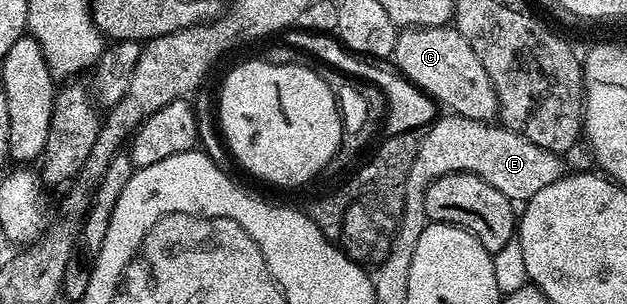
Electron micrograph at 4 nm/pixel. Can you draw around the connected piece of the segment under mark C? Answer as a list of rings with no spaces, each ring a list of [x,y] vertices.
[[[452,25],[410,26],[402,29],[397,35],[391,62],[446,111],[479,122],[498,117],[497,93],[487,76],[487,68],[479,64],[479,56],[475,56],[469,41]]]

